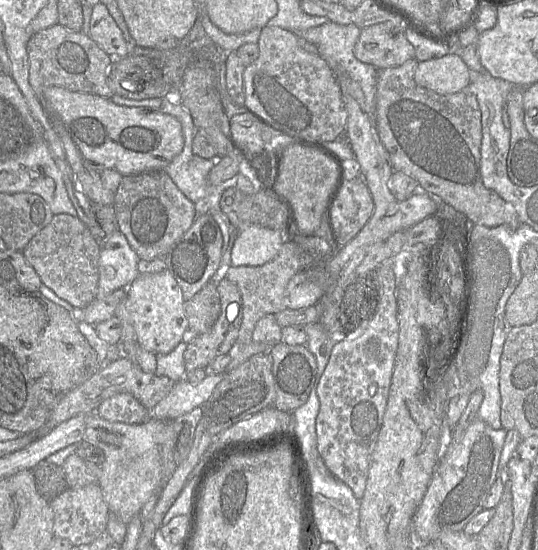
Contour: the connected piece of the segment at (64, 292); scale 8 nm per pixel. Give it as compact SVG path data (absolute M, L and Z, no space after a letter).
M69 214L54 215L22 253L39 275L42 284L73 307L84 308L95 298L99 280L100 245L79 218Z

